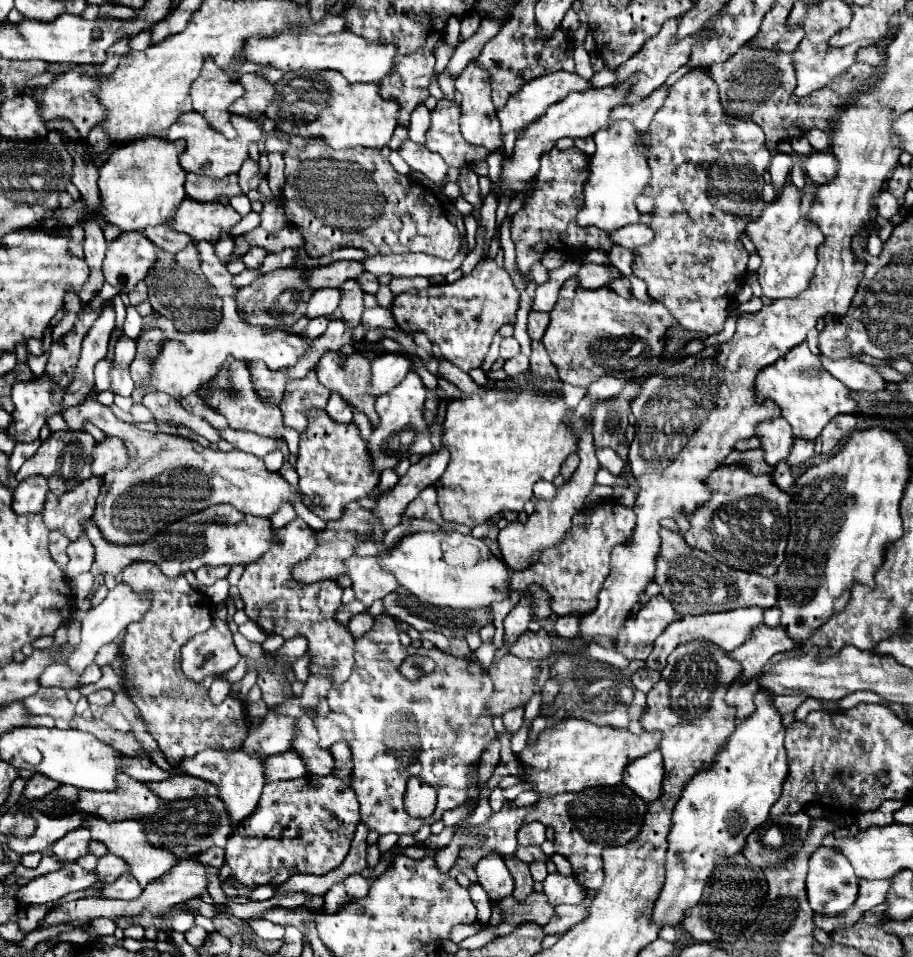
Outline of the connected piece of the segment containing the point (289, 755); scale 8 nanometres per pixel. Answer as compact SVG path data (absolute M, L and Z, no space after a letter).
M286 751L280 755L272 755L264 763L266 781L284 781L284 779L298 779L308 775L304 759L296 751Z

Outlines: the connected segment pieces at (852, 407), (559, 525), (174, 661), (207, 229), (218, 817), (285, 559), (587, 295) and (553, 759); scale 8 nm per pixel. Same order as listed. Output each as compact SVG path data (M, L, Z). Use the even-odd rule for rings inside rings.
M806 343L792 349L786 357L776 361L774 365L762 369L756 377L756 393L760 401L762 399L776 401L778 407L782 409L782 417L792 425L794 437L802 439L816 439L824 429L824 425L836 415L856 411L856 401L852 401L850 389L820 367L820 357L814 355ZM808 381L812 383L814 389L806 387Z
M586 431L578 443L578 455L580 455L580 465L574 471L574 475L556 490L556 497L552 503L542 503L538 501L534 505L534 513L528 515L526 523L508 523L504 529L498 533L498 545L504 555L504 561L512 571L526 571L530 569L530 557L532 553L540 551L544 553L548 547L556 547L558 543L564 541L566 533L572 527L572 517L584 507L592 487L596 485L596 471L600 469L598 459L596 459L596 449L592 445L592 433Z
M150 561L130 563L124 567L122 579L128 581L132 589L152 589L154 593L152 609L142 621L128 625L120 651L128 657L124 689L140 709L142 719L150 725L150 735L162 747L166 761L176 765L180 759L192 757L204 749L240 749L248 735L242 701L226 697L214 707L198 683L182 679L180 671L166 673L166 669L180 669L180 647L186 643L186 637L194 637L210 627L212 605L208 597L192 589L184 575L172 579Z
M184 199L172 219L174 231L182 231L192 235L198 241L216 243L220 233L232 231L232 227L240 221L240 213L232 209L232 205L222 203L200 203L194 199Z
M192 797L192 799L164 803L158 813L144 817L142 823L146 827L146 833L150 835L150 841L154 845L170 849L178 859L180 857L192 857L204 849L210 849L210 847L226 847L226 839L232 833L232 821L228 819L228 809L224 807L224 803L220 803L218 797Z
M296 517L286 527L278 529L282 539L280 547L272 547L264 559L252 563L244 569L238 591L244 601L244 613L250 621L260 625L268 635L280 635L292 639L302 635L308 639L310 655L310 675L326 675L332 681L332 687L340 687L350 673L354 663L354 635L348 625L336 619L336 609L342 605L342 587L338 581L318 581L318 583L300 583L292 579L292 567L318 549L318 537L312 527Z
M578 287L574 299L560 299L554 305L550 313L550 325L544 333L544 347L548 349L552 363L558 367L560 381L566 381L570 385L588 387L604 375L622 375L622 371L632 379L648 379L658 371L666 347L666 331L674 325L676 321L672 319L672 313L664 309L662 303L656 303L656 299L638 301L634 295L622 297L608 287L594 291Z
M566 717L560 723L546 727L534 747L524 747L518 761L526 767L524 781L530 781L540 795L556 795L564 791L582 791L588 787L612 787L622 783L622 773L628 763L660 747L658 731L644 731L640 735L628 729L600 727L584 719Z

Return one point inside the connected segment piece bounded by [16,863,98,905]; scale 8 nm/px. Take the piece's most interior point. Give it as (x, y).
(71, 877)

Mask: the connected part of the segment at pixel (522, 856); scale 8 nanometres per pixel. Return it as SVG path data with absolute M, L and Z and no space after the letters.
M518 847L514 853L516 859L524 861L524 863L532 863L532 861L548 861L548 855L542 853L540 847Z

